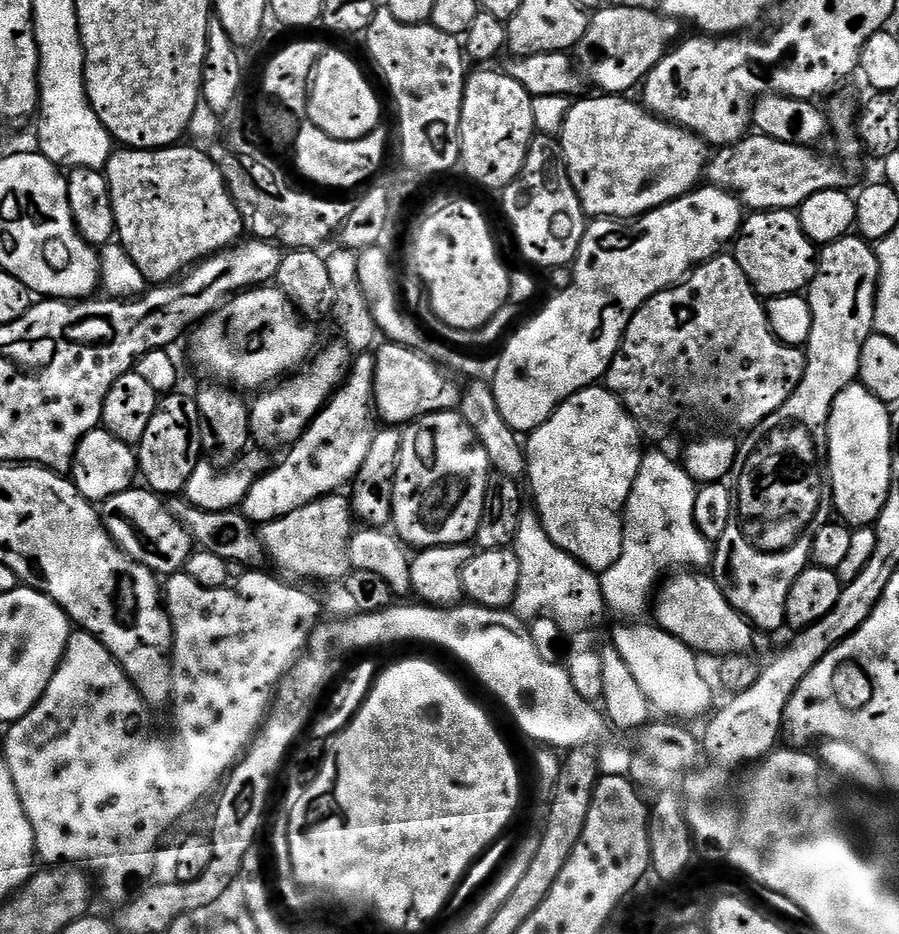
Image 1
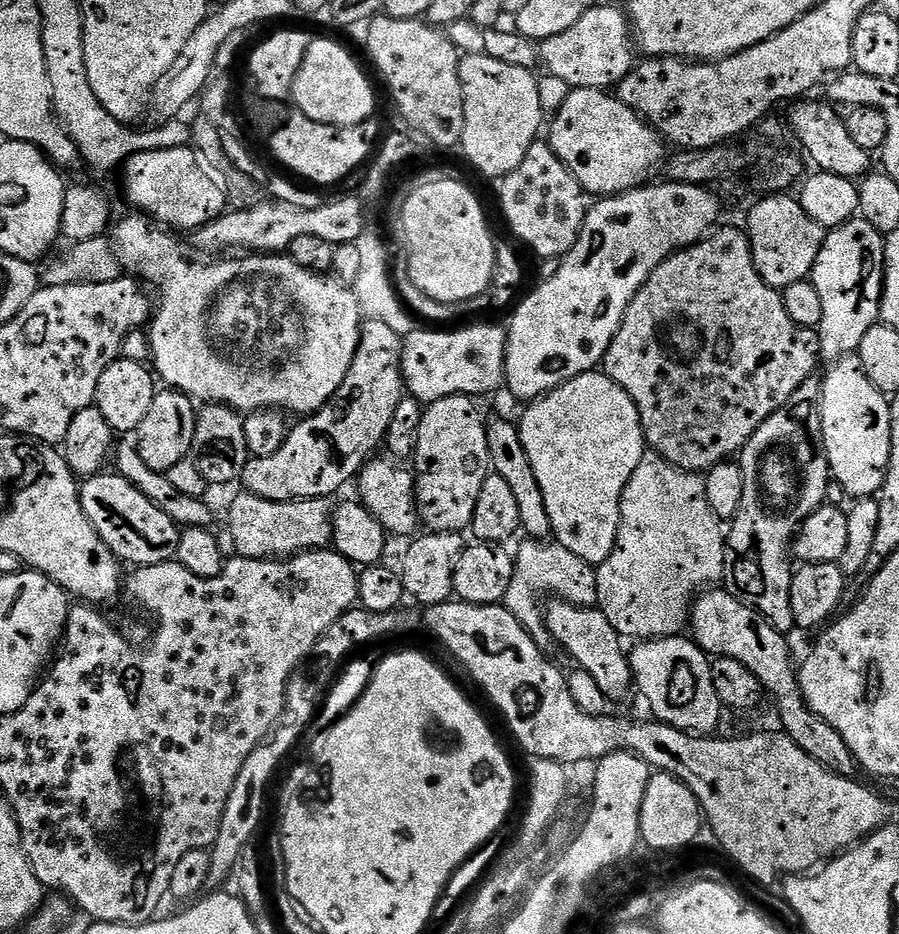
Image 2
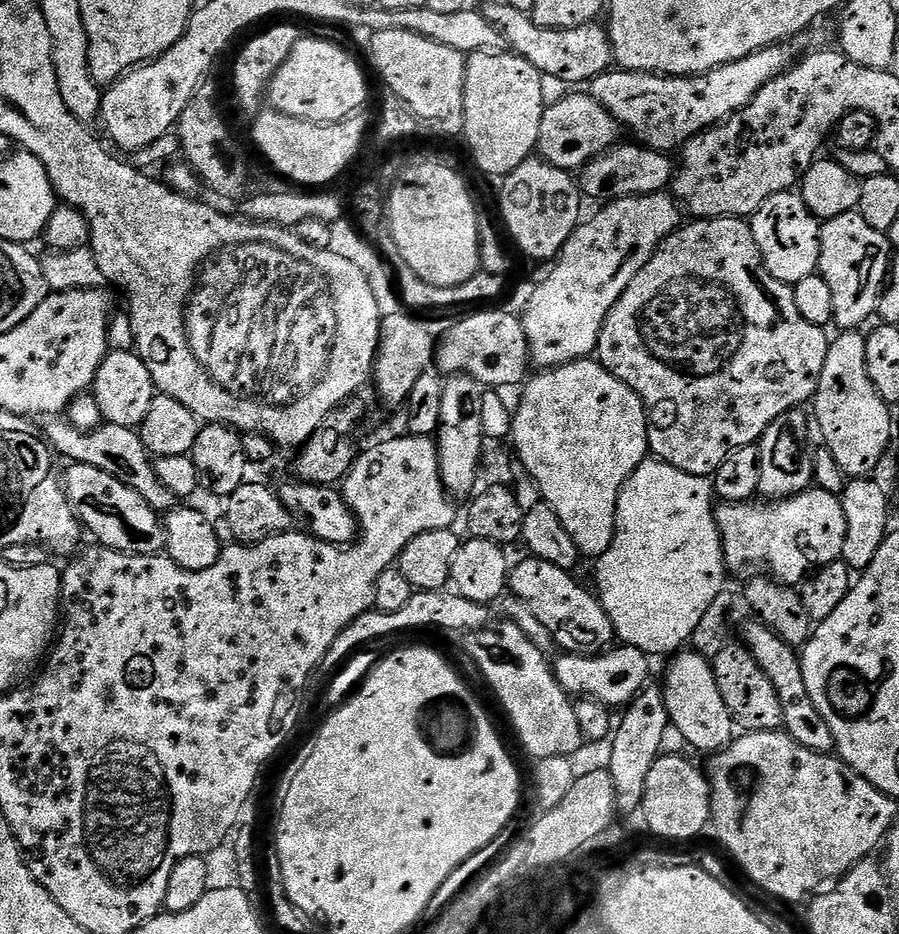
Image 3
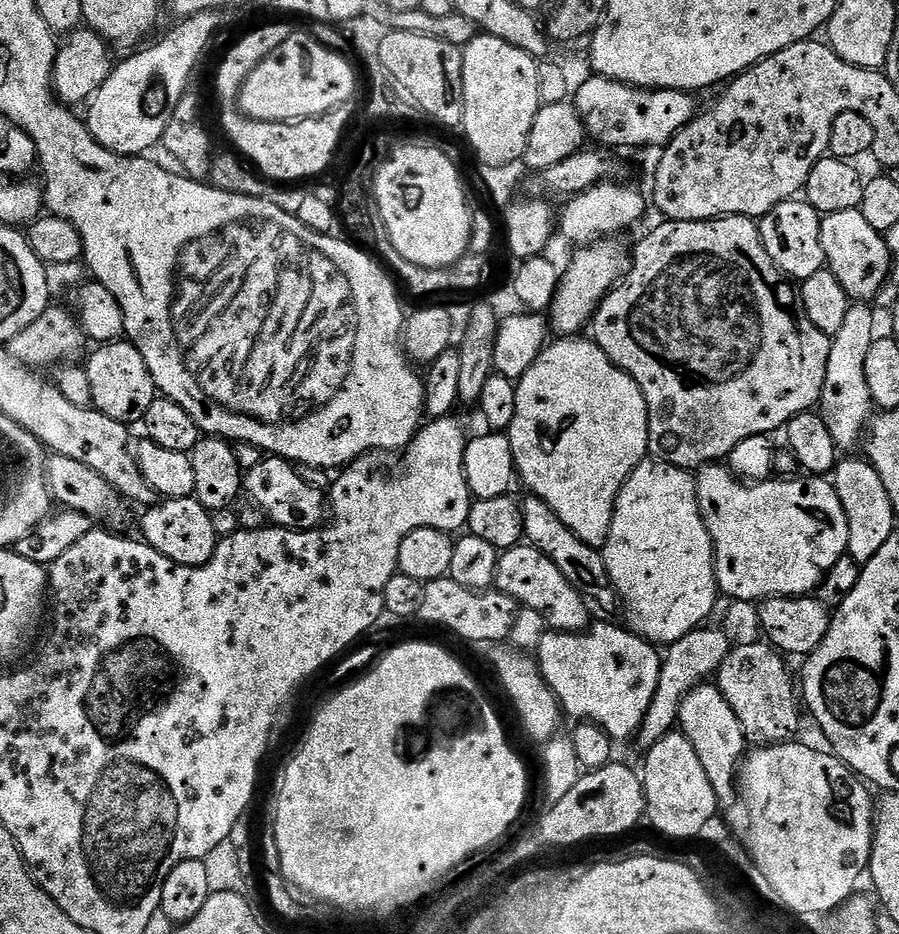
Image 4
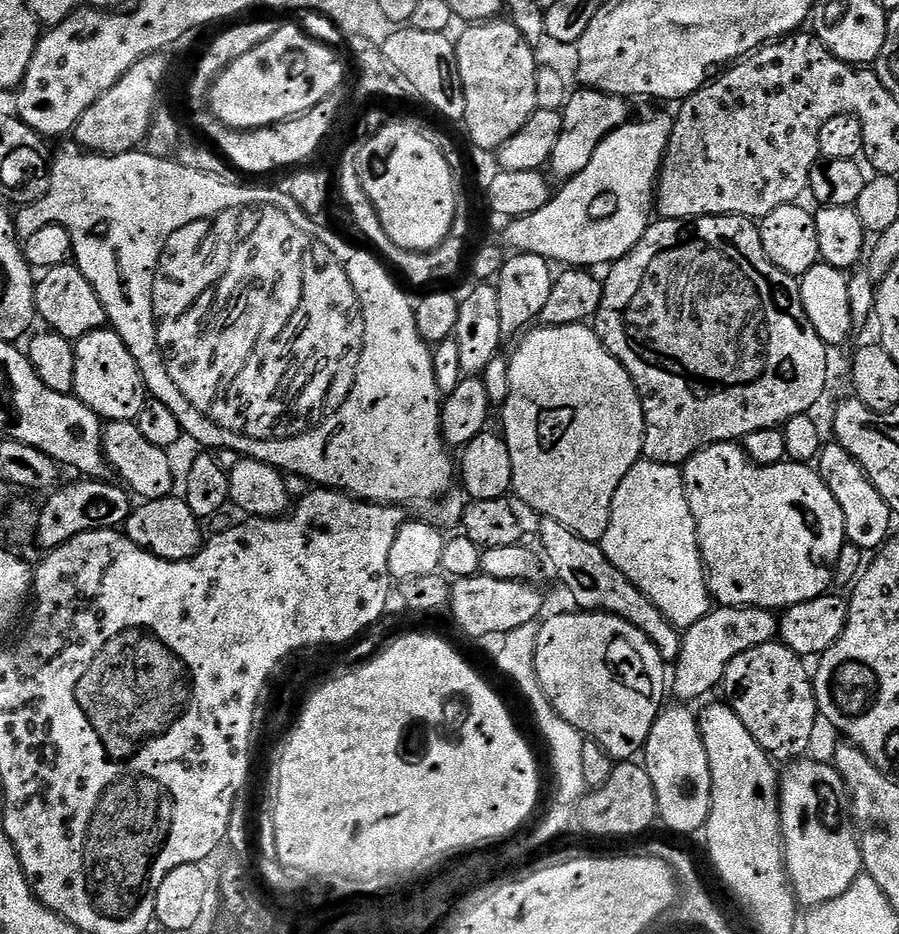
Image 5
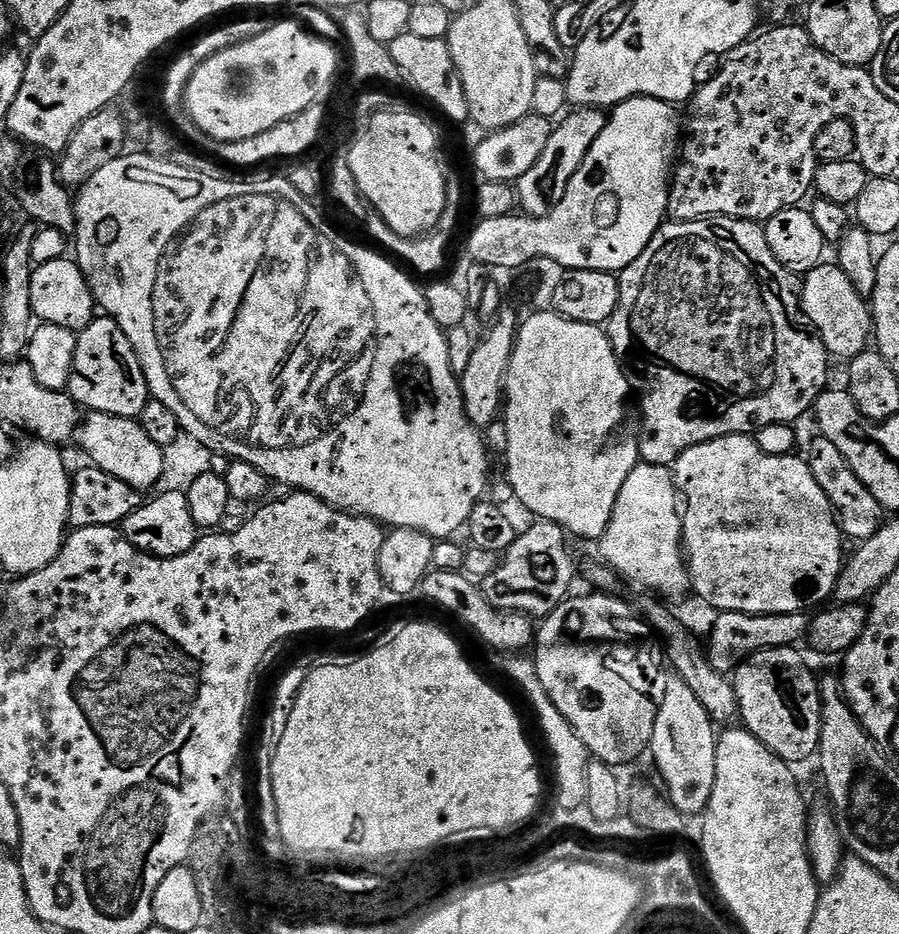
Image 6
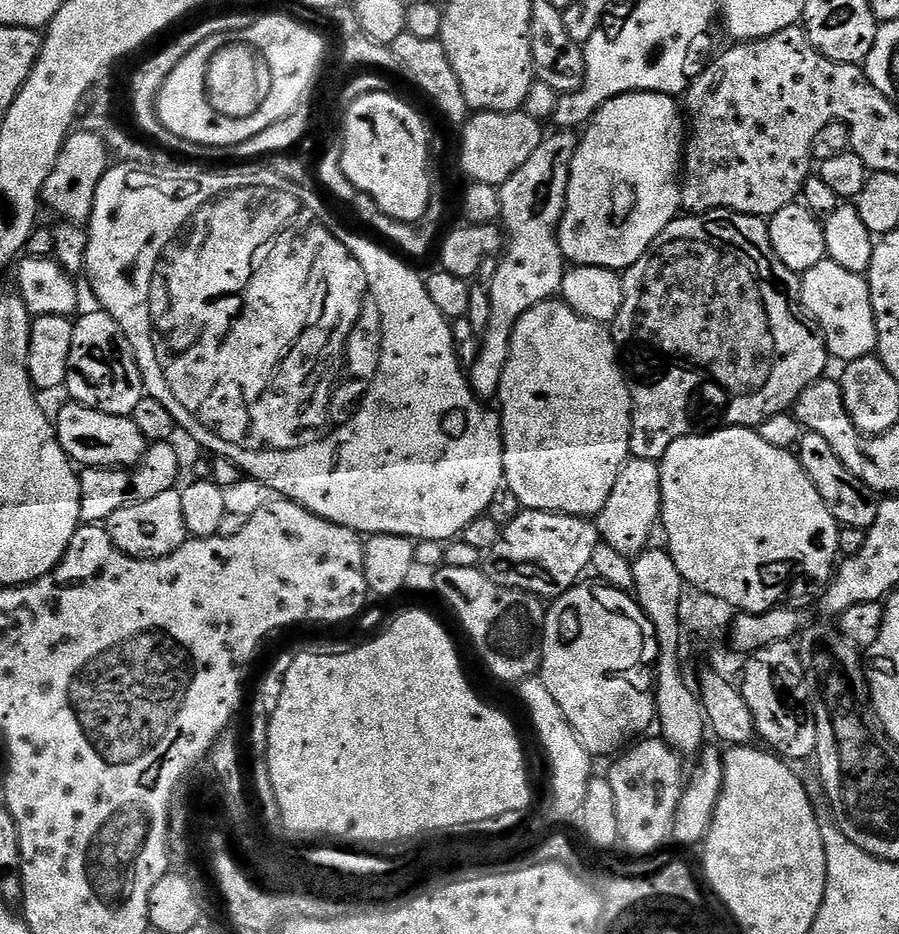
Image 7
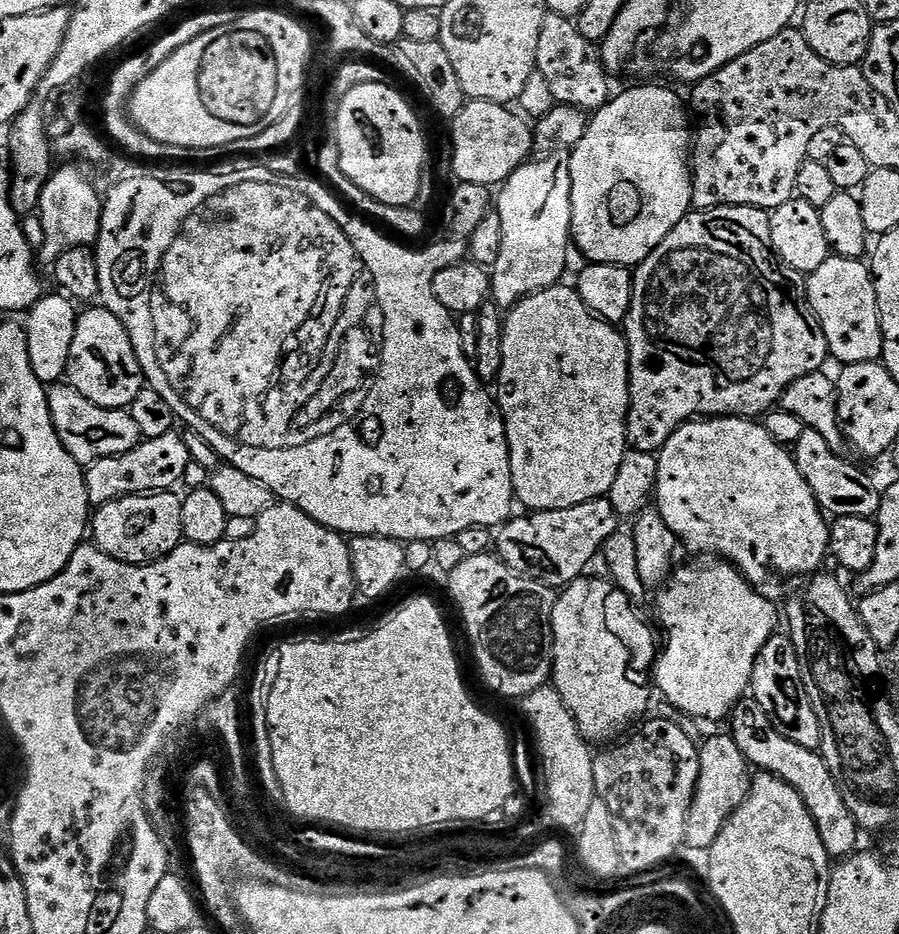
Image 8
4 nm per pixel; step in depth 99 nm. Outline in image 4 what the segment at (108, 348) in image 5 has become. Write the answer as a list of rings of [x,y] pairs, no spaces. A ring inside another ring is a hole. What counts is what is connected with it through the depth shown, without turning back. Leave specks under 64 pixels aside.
[[[121,338],[111,344],[102,344],[95,349],[96,353],[86,361],[90,378],[92,407],[106,418],[114,418],[129,426],[139,425],[150,402],[158,399],[158,389],[142,354],[127,339]]]

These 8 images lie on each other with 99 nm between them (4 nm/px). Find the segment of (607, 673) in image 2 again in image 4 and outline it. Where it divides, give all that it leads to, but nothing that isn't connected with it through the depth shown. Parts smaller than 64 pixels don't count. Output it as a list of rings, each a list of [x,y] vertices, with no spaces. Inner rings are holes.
[[[527,542],[515,544],[500,552],[494,588],[514,598],[520,608],[538,610],[551,631],[582,632],[591,625],[587,600],[578,594],[578,590],[574,590],[574,586],[570,586],[570,582],[566,582],[562,570],[558,570],[558,566],[554,566],[554,562],[550,562],[542,550]]]

